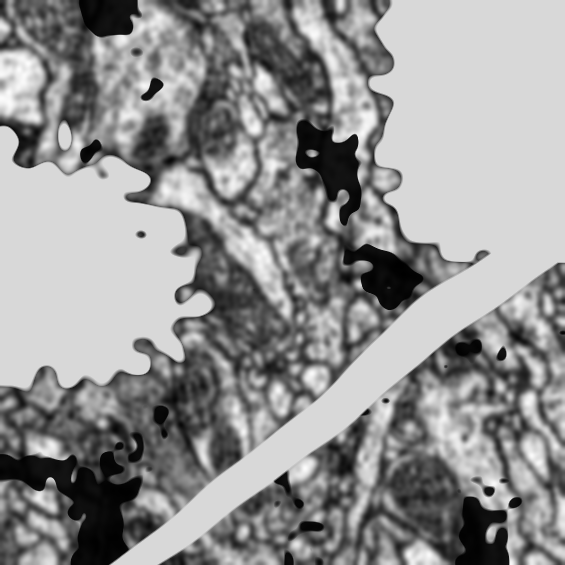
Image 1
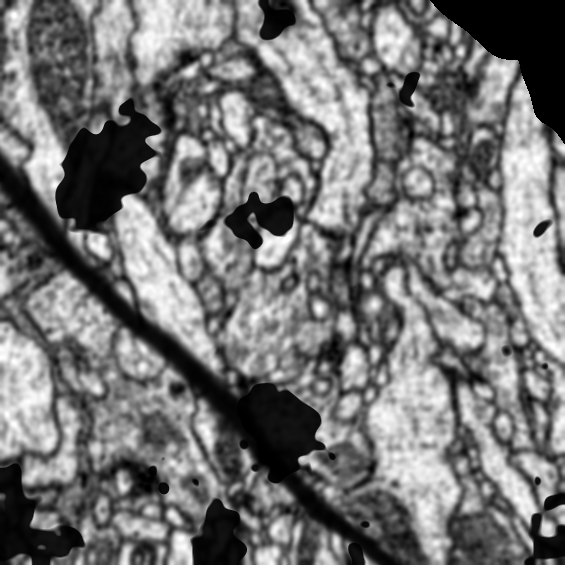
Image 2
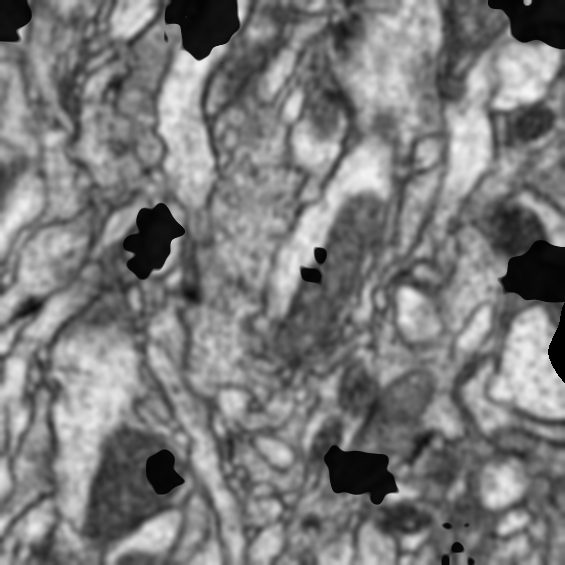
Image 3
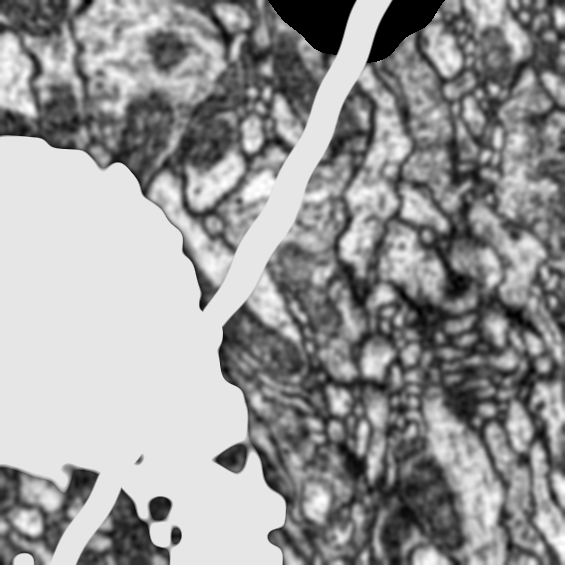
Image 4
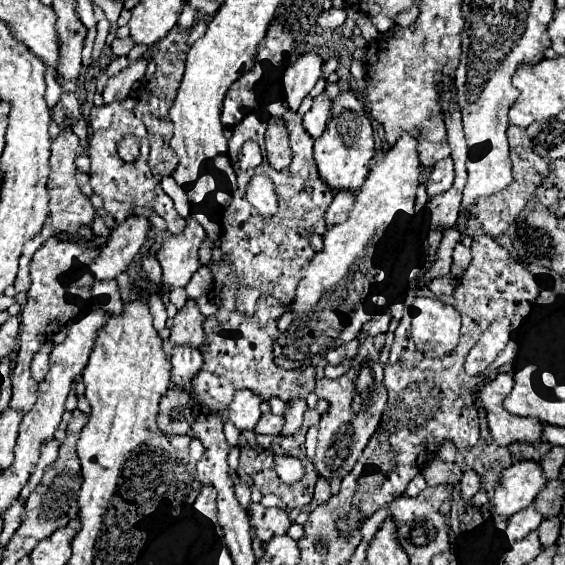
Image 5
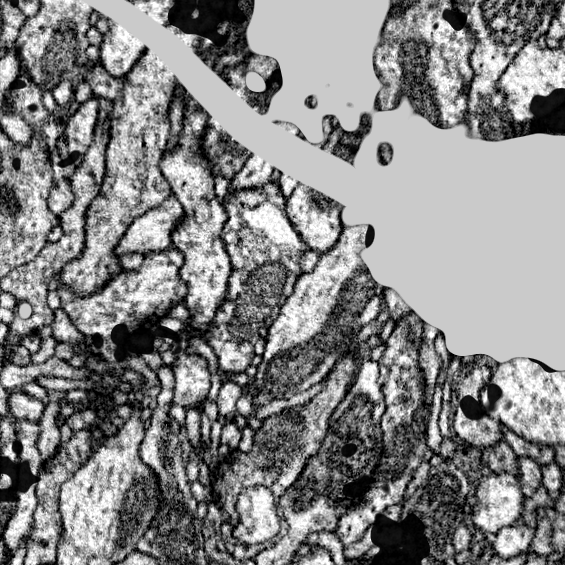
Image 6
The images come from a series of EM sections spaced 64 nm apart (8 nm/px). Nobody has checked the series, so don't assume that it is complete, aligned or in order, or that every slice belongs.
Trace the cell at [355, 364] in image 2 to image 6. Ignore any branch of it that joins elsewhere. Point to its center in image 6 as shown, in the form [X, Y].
[193, 383]

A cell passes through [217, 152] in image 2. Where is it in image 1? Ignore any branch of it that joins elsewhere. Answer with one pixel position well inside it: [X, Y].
[250, 122]

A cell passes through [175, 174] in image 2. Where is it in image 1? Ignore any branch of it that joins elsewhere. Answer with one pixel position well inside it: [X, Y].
[231, 160]

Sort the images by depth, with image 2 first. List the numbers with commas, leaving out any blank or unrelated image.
2, 5, 3, 1, 4, 6

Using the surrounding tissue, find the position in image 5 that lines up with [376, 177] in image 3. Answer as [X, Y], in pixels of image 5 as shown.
[399, 201]

